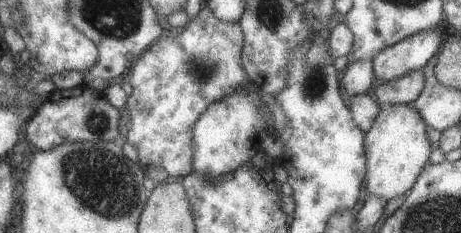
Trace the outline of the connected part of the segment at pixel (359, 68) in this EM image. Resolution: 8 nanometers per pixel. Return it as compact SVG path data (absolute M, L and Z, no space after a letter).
M350 60L342 74L342 89L346 97L372 92L376 77L371 60Z

